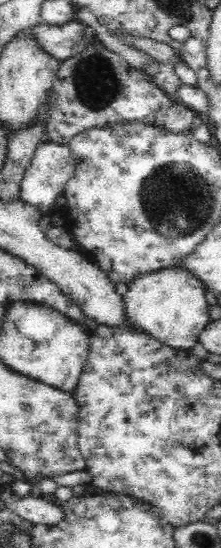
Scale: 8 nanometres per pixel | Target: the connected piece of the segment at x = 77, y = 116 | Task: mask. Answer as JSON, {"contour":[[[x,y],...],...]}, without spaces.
{"contour":[[[91,35],[83,49],[77,50],[73,56],[60,62],[57,70],[57,80],[52,85],[53,102],[55,105],[47,111],[49,120],[46,131],[52,143],[68,147],[70,142],[77,138],[83,131],[110,129],[112,126],[129,123],[151,125],[171,134],[189,134],[192,132],[193,109],[187,109],[185,105],[173,102],[167,94],[150,80],[149,75],[139,69],[131,67],[119,54],[107,49],[103,43]]]}

